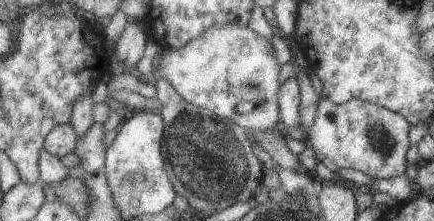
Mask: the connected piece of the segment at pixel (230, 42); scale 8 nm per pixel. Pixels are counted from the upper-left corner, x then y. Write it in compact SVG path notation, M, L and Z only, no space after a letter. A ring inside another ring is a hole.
M248 25L214 26L206 30L202 37L194 38L183 48L163 51L156 66L156 75L166 78L189 104L209 109L215 113L216 117L236 122L245 130L280 130L282 128L279 108L281 83L278 73L280 73L281 67L276 59L270 55L270 50L268 39L255 33ZM240 103L252 105L252 111L240 113L238 111Z

